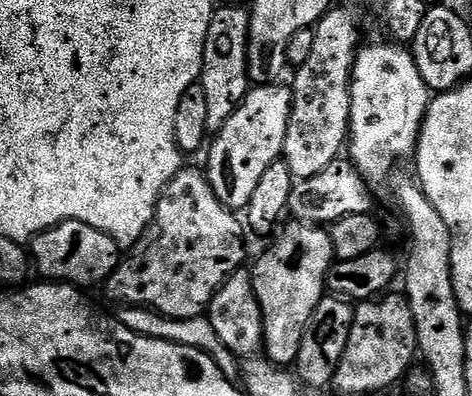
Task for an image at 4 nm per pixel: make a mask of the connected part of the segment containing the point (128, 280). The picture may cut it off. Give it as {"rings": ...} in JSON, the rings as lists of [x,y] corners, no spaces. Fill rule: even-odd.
{"rings":[[[184,166],[173,178],[165,185],[165,189],[159,198],[159,204],[155,210],[155,219],[149,225],[147,232],[142,235],[135,246],[130,248],[120,258],[117,269],[107,278],[105,290],[111,299],[116,299],[116,304],[130,305],[133,307],[147,307],[150,311],[156,311],[159,315],[165,317],[173,317],[174,319],[188,319],[189,317],[197,317],[204,314],[210,308],[213,297],[217,293],[217,289],[221,289],[221,285],[234,271],[240,270],[244,266],[243,258],[247,255],[247,247],[243,244],[243,231],[245,235],[245,227],[241,222],[240,216],[236,212],[228,211],[227,208],[221,205],[221,201],[217,201],[217,197],[213,193],[213,189],[209,185],[206,174],[202,170],[199,171],[195,167]]]}

